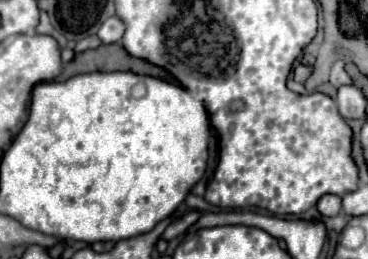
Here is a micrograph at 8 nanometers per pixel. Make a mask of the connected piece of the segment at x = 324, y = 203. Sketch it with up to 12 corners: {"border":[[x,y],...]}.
{"border":[[323,195],[317,209],[323,217],[341,211],[339,195]]}

